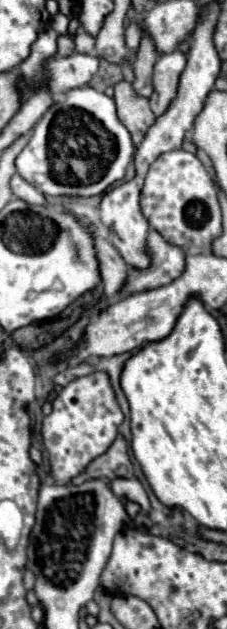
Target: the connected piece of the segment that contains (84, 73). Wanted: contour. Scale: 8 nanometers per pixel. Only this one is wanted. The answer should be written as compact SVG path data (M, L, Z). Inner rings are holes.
M53 55L53 59L49 59L49 91L61 95L73 87L83 87L93 79L97 69L99 59L93 55Z

